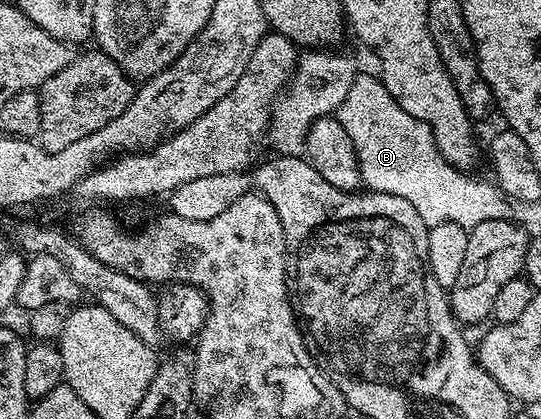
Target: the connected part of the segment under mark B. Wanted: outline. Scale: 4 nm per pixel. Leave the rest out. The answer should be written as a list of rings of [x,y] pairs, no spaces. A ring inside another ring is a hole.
[[[357,74],[350,93],[346,93],[346,101],[342,101],[338,118],[356,150],[363,186],[410,201],[426,226],[448,222],[472,230],[484,221],[511,216],[511,204],[499,188],[491,180],[484,181],[451,166],[442,157],[430,125],[410,117],[375,74]]]

